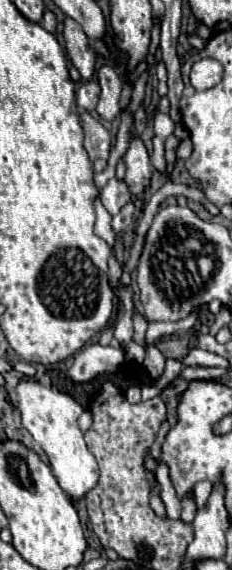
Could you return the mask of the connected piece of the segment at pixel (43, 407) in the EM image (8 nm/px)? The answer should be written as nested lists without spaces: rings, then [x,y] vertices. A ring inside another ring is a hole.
[[[35,380],[19,382],[17,402],[19,402],[19,412],[23,416],[23,426],[31,432],[35,442],[47,454],[51,472],[57,478],[59,486],[67,492],[67,496],[71,500],[85,498],[85,494],[97,486],[99,468],[97,468],[95,456],[87,450],[83,432],[79,430],[79,424],[77,424],[77,418],[83,412],[83,408],[71,396],[67,396],[59,390],[41,386]]]

